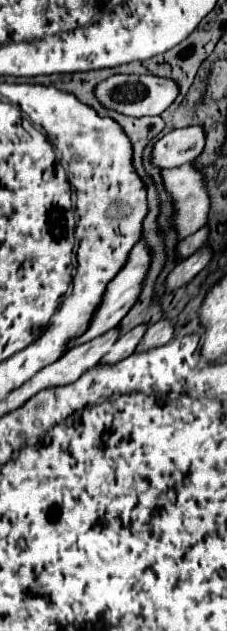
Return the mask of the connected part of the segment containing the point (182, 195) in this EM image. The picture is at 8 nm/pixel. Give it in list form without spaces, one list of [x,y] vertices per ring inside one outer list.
[[[192,164],[160,170],[160,174],[164,190],[170,194],[174,206],[172,226],[178,240],[182,240],[208,222],[210,200],[204,188],[204,176]]]

